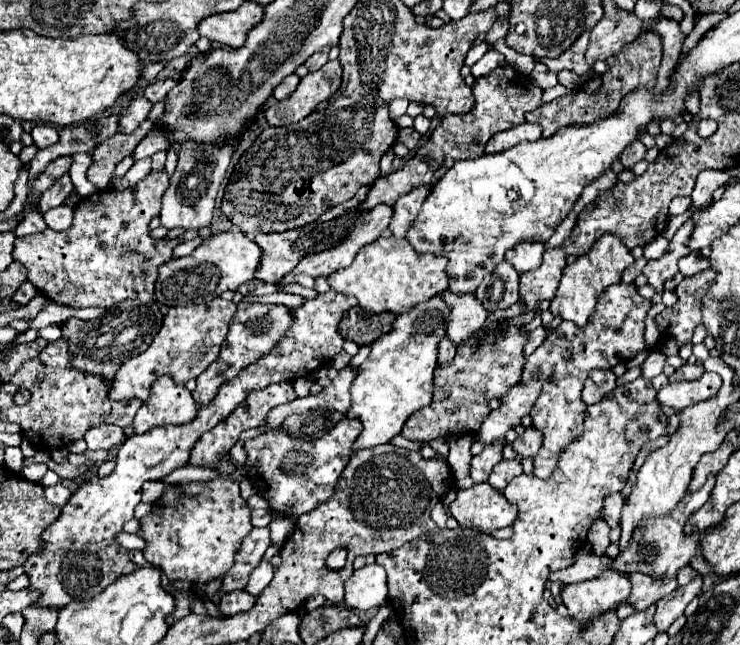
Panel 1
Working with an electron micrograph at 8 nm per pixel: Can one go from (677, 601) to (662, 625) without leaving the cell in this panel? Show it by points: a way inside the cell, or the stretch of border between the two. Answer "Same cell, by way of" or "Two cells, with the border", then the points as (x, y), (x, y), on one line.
Same cell, by way of (672, 613)

